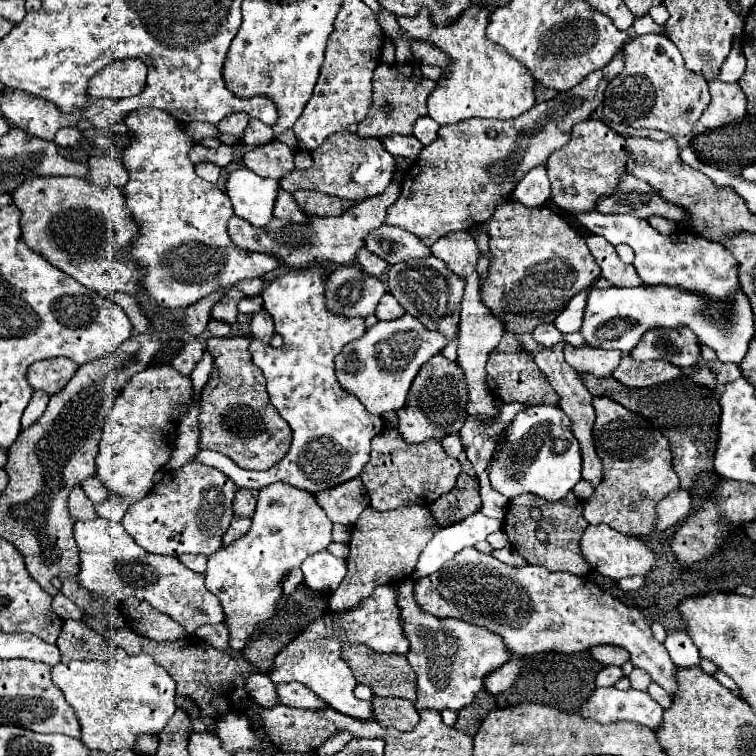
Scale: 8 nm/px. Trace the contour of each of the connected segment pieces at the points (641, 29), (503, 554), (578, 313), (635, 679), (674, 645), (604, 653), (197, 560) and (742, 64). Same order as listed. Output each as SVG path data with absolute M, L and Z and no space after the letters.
M646 13L646 15L640 15L634 19L634 25L632 25L634 33L636 35L646 35L646 33L662 33L660 31L660 25L654 25L652 23L652 17Z
M510 547L500 549L500 551L492 551L492 555L494 555L496 559L500 559L502 563L508 563L508 565L514 565L514 567L526 565L526 559L524 559L522 555L518 555L518 553L516 553L514 549L510 549Z
M588 289L574 295L572 301L566 305L566 309L554 319L554 327L560 331L560 333L574 333L578 331L578 325L582 325L582 313L584 313L584 303L586 303L586 297L588 297Z
M634 669L634 671L628 675L628 679L630 679L630 683L632 683L632 689L640 689L640 691L646 691L648 685L652 683L650 675L648 675L646 671L642 671L642 669Z
M672 631L666 637L664 647L670 647L670 657L678 667L690 667L700 663L700 653L686 631Z
M598 645L590 653L602 665L622 665L622 659L630 659L628 651L624 651L622 647L612 647L612 645Z
M184 553L182 557L178 557L180 563L184 563L188 569L196 571L196 573L204 573L206 571L206 555L194 555L194 553Z
M732 48L728 57L726 57L726 61L720 67L718 79L734 83L734 81L738 81L742 77L744 71L746 71L746 59L742 57L740 49Z

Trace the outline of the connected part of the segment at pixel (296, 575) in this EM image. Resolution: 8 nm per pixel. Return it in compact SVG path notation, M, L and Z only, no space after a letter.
M300 568L292 569L281 582L283 593L290 595L296 591L298 585L303 582L303 574Z

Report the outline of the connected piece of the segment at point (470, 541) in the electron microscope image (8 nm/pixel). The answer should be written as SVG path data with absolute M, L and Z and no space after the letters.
M474 513L466 521L460 521L458 525L438 529L432 541L422 551L412 577L422 579L428 573L434 573L458 551L462 551L464 547L474 547L476 543L484 541L490 533L502 529L502 525L504 525L502 519L488 519L482 513Z

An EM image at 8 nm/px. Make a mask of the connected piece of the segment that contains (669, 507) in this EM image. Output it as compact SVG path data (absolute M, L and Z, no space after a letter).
M676 489L670 495L666 495L662 501L658 501L658 511L656 511L656 531L666 531L674 525L678 525L684 517L688 517L692 507L690 495L684 489Z

